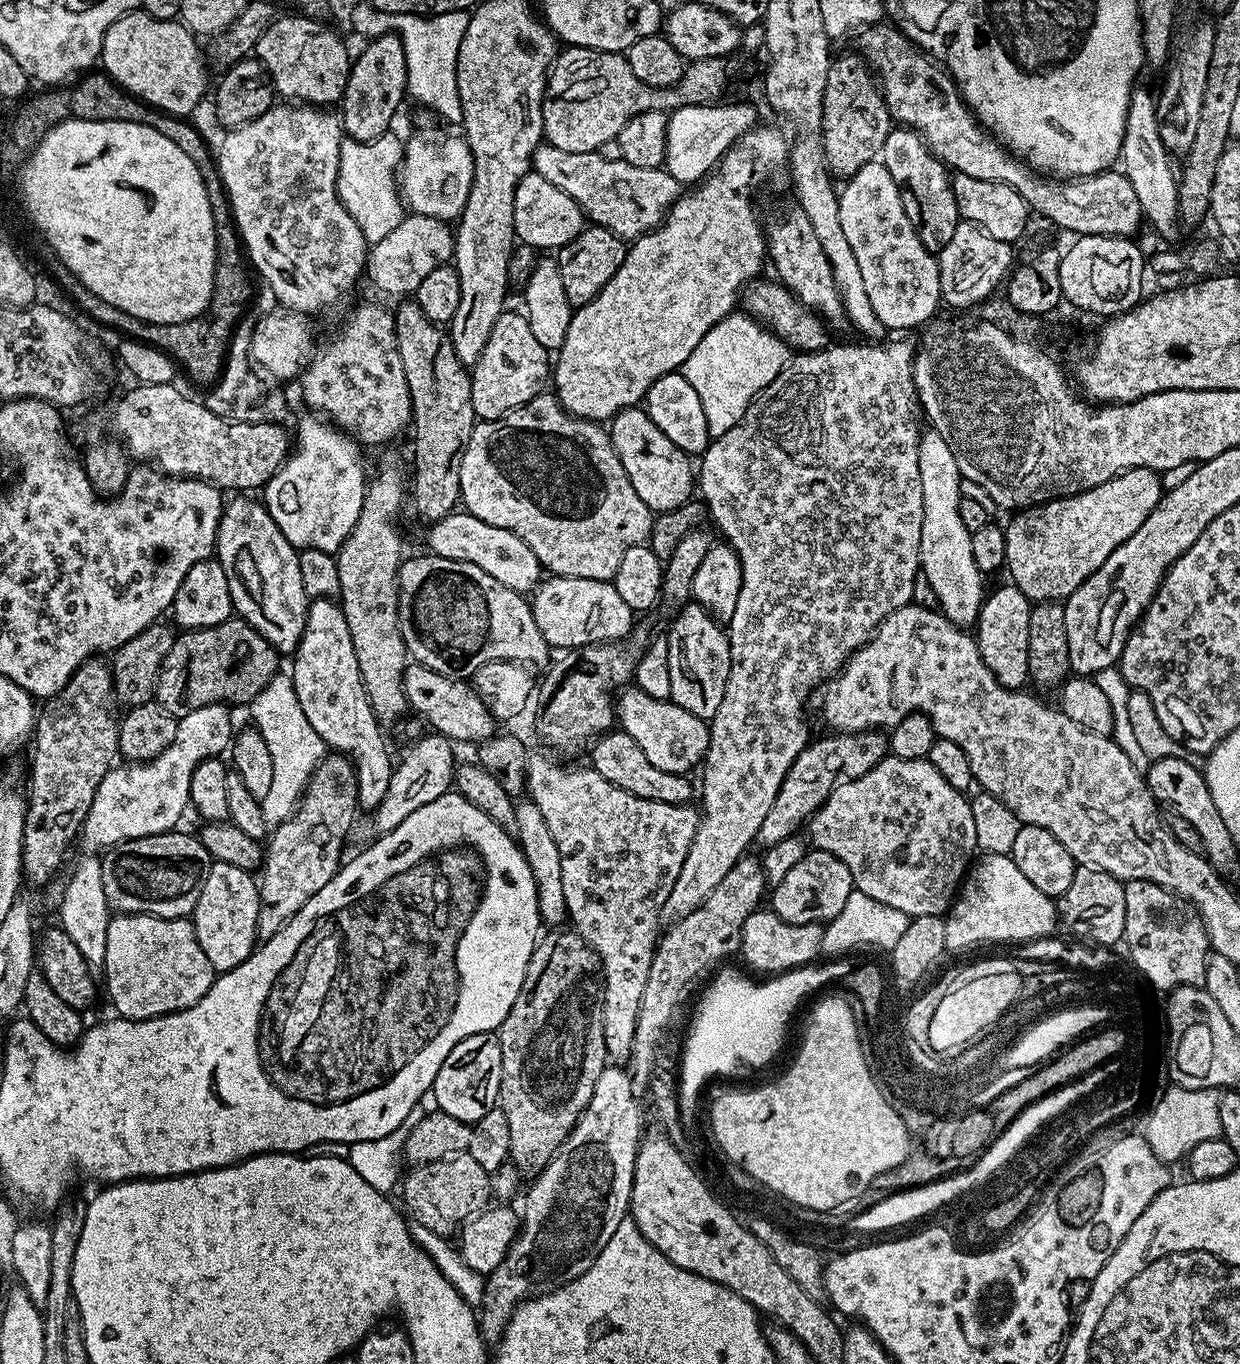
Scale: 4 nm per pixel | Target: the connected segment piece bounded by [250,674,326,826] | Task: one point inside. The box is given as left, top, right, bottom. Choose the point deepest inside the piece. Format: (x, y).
(296, 751)

